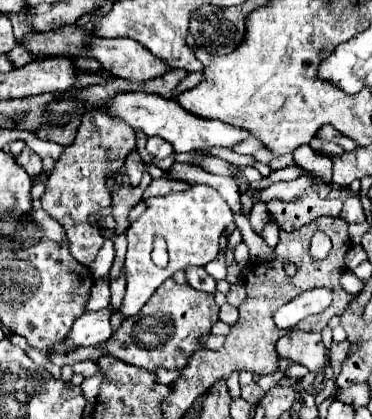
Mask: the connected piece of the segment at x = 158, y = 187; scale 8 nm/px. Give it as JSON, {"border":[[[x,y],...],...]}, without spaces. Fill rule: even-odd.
{"border":[[[166,178],[152,180],[150,186],[144,190],[144,200],[150,198],[150,196],[164,196],[172,190],[184,190],[184,186],[190,186],[190,184],[182,182],[182,180],[166,180]]]}

